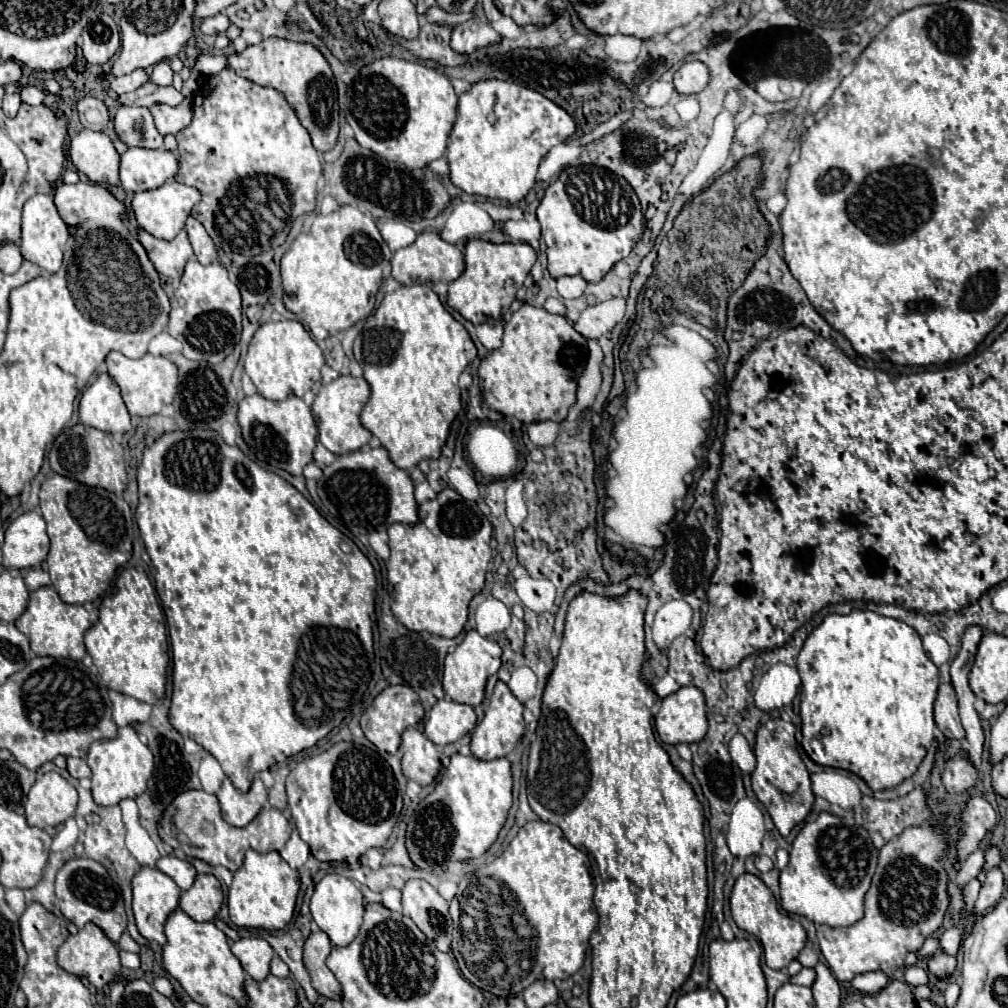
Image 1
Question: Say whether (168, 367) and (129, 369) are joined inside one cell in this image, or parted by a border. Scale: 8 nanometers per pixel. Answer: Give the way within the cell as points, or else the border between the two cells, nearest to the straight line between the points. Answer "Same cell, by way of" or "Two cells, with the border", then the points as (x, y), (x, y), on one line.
Same cell, by way of (149, 369)

